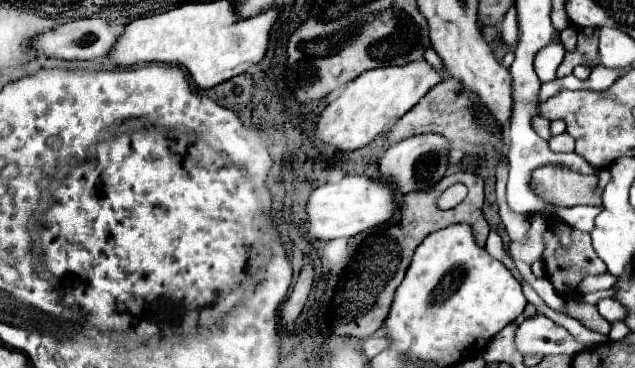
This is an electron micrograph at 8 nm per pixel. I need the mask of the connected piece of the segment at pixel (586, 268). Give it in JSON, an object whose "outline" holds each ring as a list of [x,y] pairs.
{"outline":[[[549,227],[545,233],[545,269],[547,277],[555,285],[555,291],[561,295],[575,295],[581,277],[589,273],[605,273],[605,263],[597,257],[591,247],[589,233],[573,229],[573,243],[569,249],[559,247],[555,227]]]}

